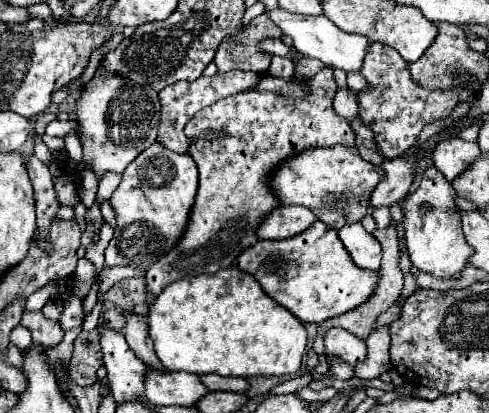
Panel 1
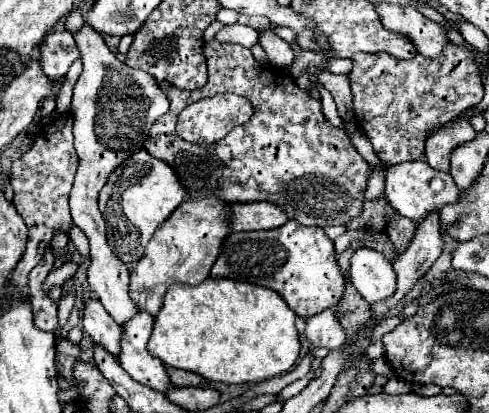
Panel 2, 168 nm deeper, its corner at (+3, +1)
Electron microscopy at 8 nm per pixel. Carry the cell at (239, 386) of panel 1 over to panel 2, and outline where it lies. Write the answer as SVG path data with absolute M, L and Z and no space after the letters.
M166 366L166 372L168 372L170 382L172 382L174 386L198 386L198 384L202 384L202 382L204 382L204 380L202 380L202 376L192 374L192 372L182 372L182 370L168 368L168 366Z

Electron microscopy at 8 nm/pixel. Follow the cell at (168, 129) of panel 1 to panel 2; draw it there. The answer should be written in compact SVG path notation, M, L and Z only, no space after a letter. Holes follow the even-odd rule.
M206 42L206 64L208 64L208 82L204 88L196 92L184 92L178 88L172 88L172 84L158 82L164 94L170 100L170 110L152 124L148 140L144 140L144 150L170 164L182 180L182 186L186 188L190 198L216 194L220 200L224 198L226 204L234 202L272 202L284 212L288 212L290 220L296 220L304 226L334 226L334 224L348 224L354 216L362 212L364 202L364 190L368 180L368 162L356 152L352 142L348 140L348 134L336 126L332 126L326 116L322 114L320 100L312 98L306 90L300 90L294 82L294 78L274 64L260 64L252 56L250 48L234 46L234 44L222 44L222 42ZM218 92L232 92L240 94L246 100L252 102L254 114L248 120L248 124L236 126L224 140L218 140L214 144L188 144L176 134L176 118L180 114L181 106L188 106L196 100L214 96Z

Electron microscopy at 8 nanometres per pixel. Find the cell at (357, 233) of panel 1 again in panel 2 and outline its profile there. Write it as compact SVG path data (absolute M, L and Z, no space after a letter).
M360 248L350 260L350 280L368 304L382 302L396 292L396 272L376 250Z

